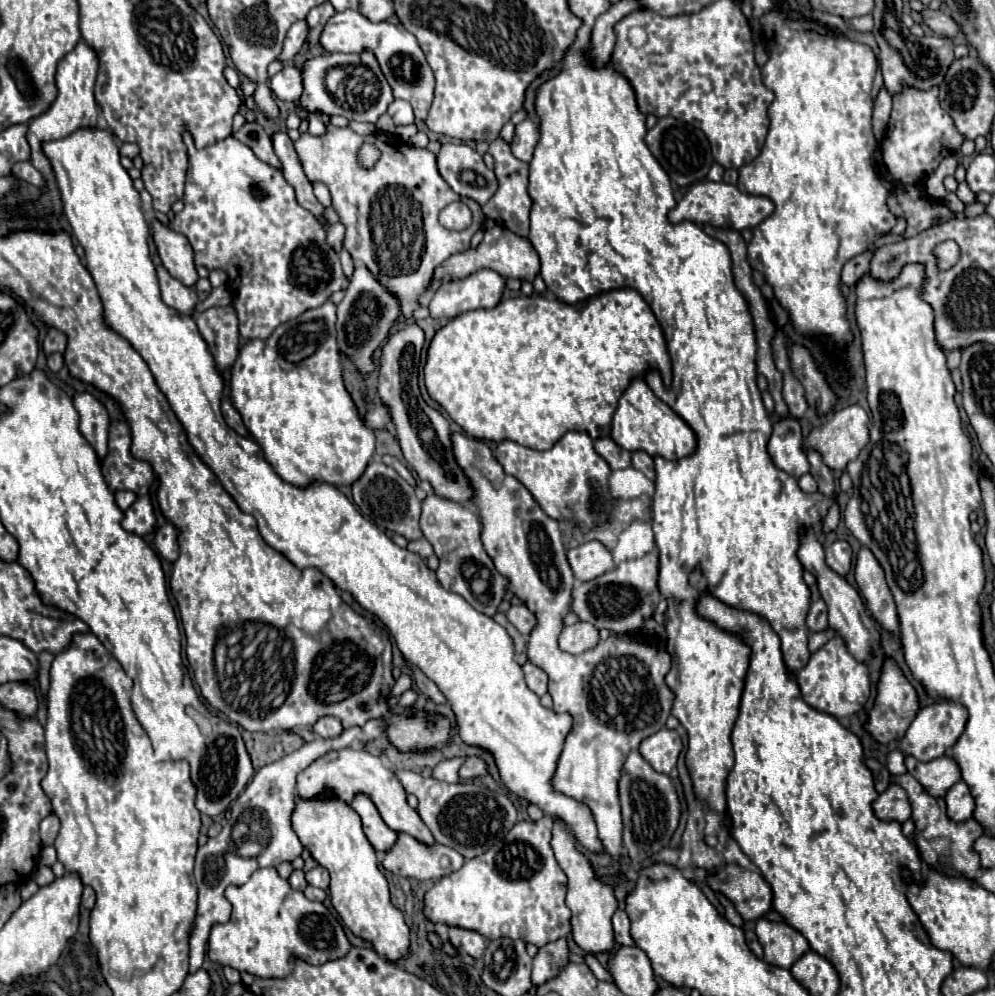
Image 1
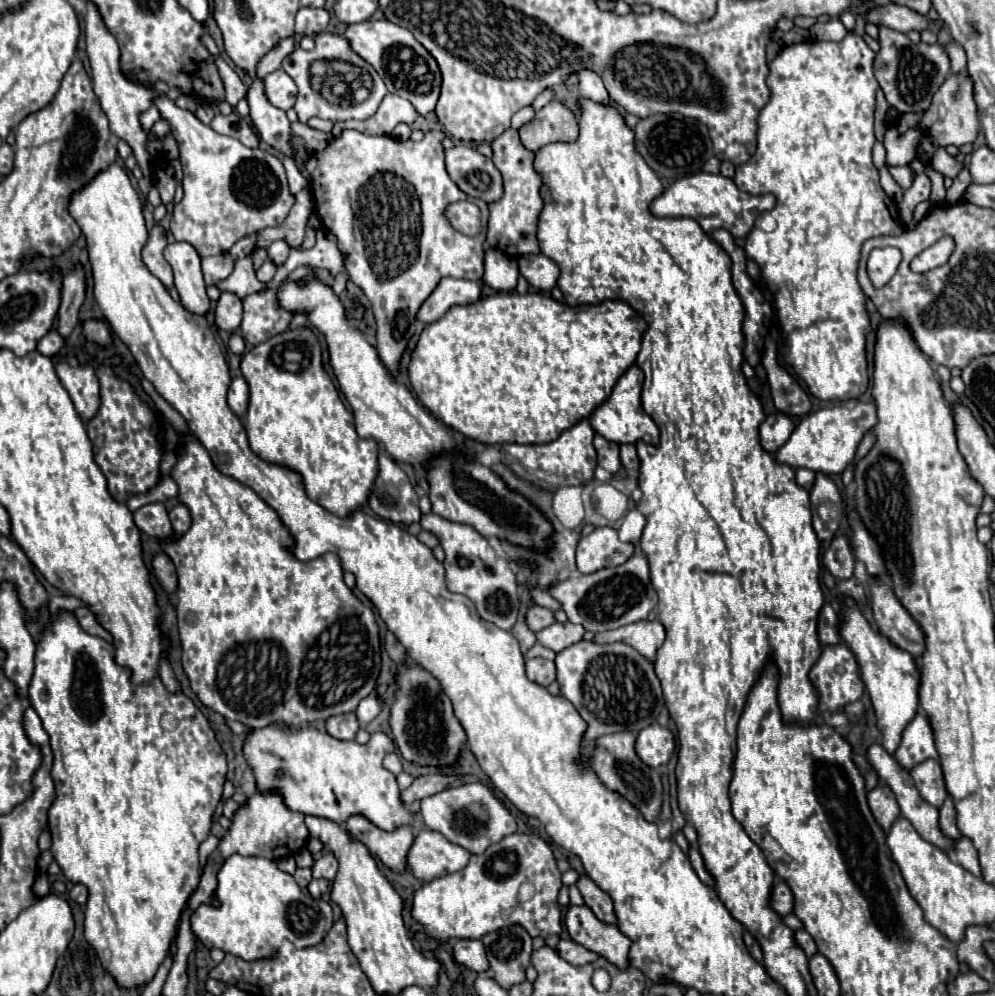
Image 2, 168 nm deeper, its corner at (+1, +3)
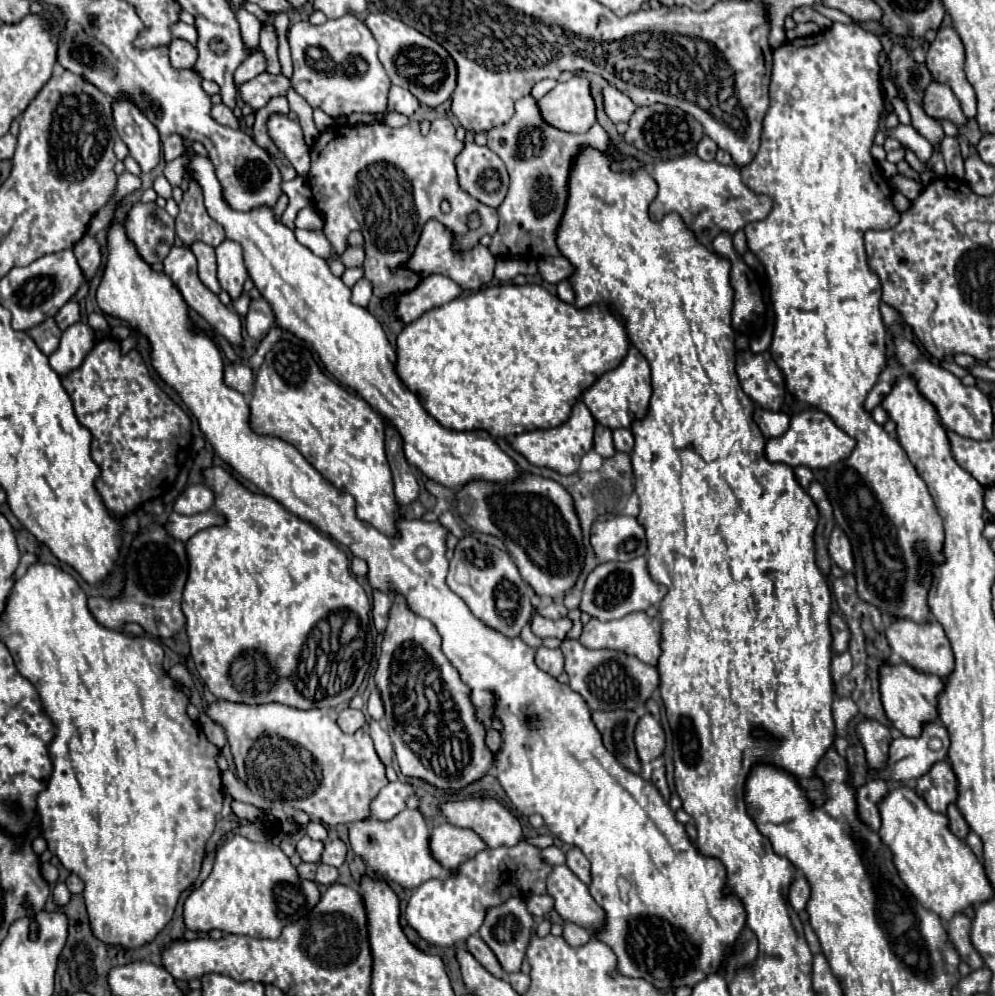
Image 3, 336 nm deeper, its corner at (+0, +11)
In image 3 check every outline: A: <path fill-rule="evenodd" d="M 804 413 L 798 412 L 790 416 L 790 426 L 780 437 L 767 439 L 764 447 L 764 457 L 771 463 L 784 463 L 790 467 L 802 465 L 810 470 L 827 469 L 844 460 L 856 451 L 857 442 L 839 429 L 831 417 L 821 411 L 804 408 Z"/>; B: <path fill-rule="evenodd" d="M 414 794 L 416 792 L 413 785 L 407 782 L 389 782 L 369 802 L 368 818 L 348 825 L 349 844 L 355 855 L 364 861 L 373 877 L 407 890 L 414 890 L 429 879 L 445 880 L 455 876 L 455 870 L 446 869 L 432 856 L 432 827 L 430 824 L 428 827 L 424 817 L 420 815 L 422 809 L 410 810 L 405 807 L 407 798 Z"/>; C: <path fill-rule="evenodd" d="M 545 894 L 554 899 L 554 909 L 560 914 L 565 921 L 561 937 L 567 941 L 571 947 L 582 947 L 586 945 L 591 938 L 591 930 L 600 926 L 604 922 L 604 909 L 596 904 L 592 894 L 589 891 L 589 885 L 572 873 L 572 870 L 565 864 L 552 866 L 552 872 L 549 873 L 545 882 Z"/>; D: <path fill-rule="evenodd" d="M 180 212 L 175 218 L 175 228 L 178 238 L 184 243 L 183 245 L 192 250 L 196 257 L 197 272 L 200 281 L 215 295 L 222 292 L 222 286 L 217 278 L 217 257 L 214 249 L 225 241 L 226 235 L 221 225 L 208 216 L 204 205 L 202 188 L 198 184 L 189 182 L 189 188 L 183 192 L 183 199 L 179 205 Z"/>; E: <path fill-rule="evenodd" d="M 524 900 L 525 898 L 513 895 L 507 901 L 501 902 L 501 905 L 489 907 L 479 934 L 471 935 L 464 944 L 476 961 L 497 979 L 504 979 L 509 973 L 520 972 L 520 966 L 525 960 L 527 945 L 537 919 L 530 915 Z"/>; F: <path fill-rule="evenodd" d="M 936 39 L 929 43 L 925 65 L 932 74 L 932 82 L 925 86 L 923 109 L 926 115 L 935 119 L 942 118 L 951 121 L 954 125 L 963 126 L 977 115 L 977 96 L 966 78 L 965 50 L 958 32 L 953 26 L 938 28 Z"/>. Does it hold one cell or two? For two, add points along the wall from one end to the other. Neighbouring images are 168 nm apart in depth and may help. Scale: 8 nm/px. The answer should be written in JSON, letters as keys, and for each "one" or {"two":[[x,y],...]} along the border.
{"A":"one","B":{"two":[[405,808],[389,820],[366,819]]},"C":{"two":[[565,922],[567,920],[575,922],[589,931]]},"D":{"two":[[188,247],[197,241],[205,242],[215,247]]},"E":{"two":[[479,934],[478,936],[493,952],[506,974]]},"F":{"two":[[932,80],[945,84],[952,91],[963,115],[968,120]]}}

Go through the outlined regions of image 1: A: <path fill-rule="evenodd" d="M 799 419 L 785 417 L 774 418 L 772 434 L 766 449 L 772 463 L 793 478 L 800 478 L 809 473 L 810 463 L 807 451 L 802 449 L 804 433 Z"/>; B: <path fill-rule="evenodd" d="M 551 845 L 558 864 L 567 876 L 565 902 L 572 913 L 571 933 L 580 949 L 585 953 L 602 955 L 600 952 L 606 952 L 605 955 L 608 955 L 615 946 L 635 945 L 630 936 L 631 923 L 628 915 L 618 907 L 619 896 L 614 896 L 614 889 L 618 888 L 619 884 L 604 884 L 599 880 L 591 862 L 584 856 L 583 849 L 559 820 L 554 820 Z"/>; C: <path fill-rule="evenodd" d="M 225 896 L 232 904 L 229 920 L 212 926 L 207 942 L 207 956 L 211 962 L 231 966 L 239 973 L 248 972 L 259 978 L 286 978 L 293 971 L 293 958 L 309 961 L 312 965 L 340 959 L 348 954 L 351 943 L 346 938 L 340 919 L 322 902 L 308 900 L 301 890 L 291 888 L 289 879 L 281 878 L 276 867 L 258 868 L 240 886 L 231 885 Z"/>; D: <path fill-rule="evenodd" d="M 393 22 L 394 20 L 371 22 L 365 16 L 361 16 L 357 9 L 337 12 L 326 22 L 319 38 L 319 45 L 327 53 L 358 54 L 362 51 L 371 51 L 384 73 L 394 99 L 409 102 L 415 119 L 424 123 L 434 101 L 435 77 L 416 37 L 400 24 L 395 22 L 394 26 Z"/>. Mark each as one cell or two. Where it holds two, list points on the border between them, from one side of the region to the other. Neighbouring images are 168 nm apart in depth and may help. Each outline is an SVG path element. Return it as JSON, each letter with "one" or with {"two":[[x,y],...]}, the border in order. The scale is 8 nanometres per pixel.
{"A":"one","B":{"two":[[618,907],[610,919],[613,940],[616,945]]},"C":"one","D":"one"}

